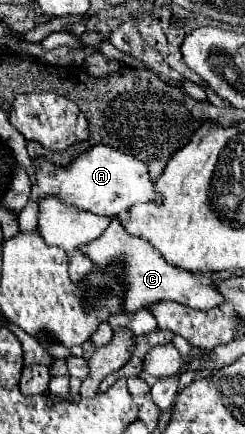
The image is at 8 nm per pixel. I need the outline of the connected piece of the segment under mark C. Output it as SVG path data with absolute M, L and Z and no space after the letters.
M112 221L112 225L108 225L108 229L84 251L90 255L96 267L108 267L118 263L124 269L124 281L128 281L128 297L124 297L124 305L128 305L130 313L148 309L158 301L176 301L192 309L212 309L224 301L214 283L206 283L194 273L188 273L186 269L176 269L174 265L168 265L160 251L148 245L148 241L140 241L140 237L124 233L120 221Z

